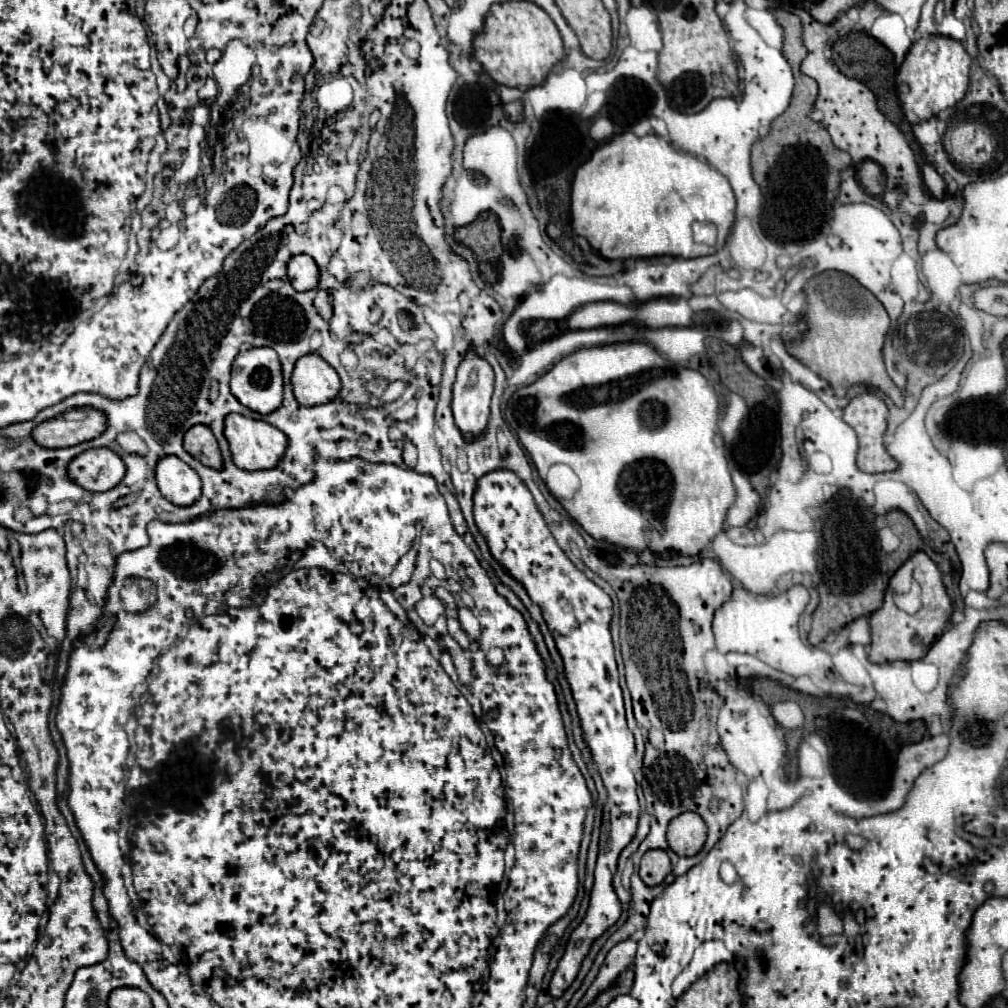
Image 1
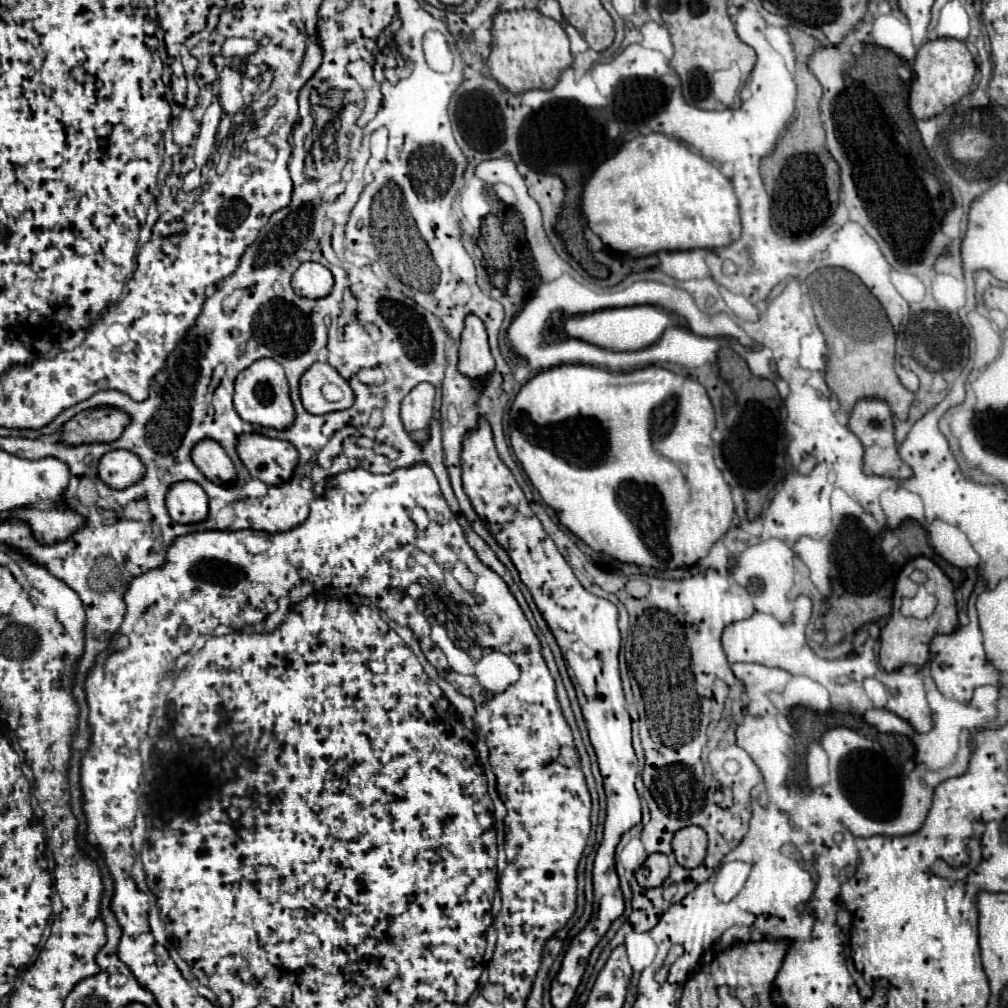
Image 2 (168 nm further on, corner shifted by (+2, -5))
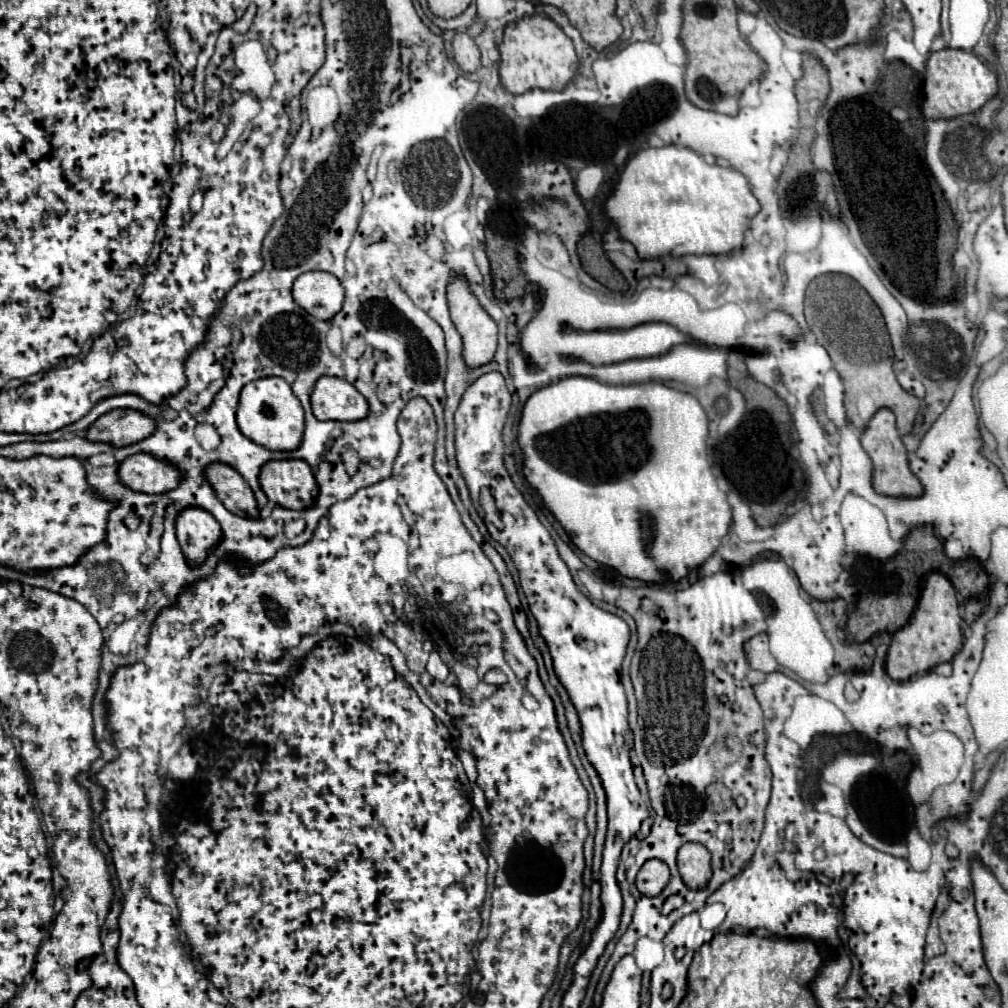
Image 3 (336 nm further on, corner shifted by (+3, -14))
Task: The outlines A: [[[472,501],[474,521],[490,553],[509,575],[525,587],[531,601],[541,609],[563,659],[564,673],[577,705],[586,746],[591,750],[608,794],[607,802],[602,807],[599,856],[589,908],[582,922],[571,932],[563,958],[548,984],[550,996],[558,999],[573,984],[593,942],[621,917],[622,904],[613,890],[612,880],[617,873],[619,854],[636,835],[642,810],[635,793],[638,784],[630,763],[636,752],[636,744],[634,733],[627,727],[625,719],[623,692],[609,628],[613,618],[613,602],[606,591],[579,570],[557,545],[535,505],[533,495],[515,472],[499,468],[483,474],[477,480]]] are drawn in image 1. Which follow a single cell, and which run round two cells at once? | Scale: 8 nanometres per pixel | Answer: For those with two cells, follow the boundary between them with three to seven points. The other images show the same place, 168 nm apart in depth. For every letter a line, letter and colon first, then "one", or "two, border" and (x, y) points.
A: one

